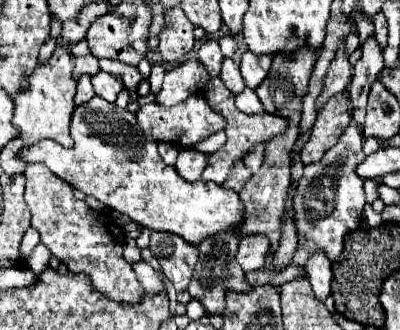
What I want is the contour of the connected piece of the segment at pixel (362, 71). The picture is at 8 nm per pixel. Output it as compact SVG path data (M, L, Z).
M375 37L367 39L365 45L361 47L361 51L363 51L363 57L353 67L353 77L351 77L349 91L347 91L351 107L353 107L353 119L357 121L359 127L363 127L363 123L365 123L369 87L383 69L383 53L381 53Z

